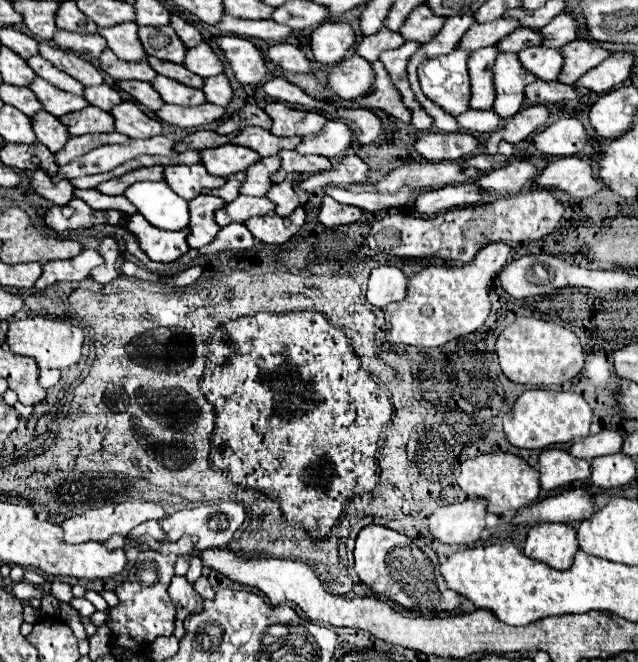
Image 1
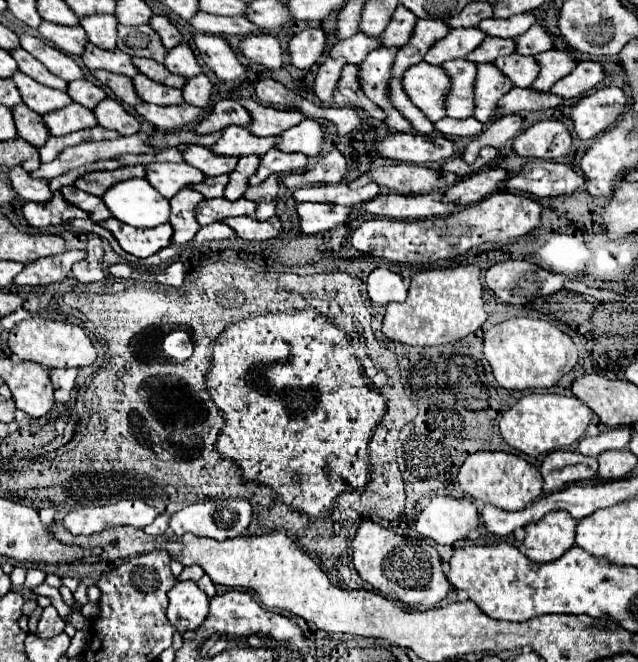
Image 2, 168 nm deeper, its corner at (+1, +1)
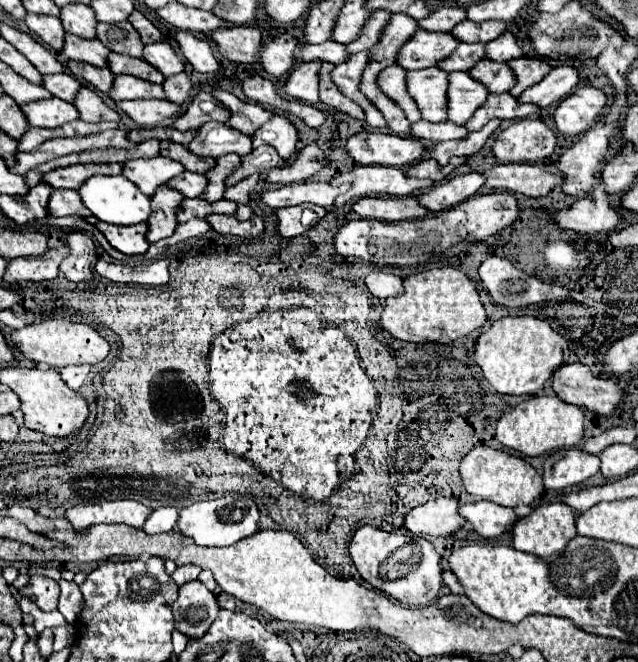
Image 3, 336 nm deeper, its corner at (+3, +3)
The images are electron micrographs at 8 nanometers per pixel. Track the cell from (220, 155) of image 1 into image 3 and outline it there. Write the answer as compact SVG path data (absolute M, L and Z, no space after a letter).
M161 141L159 153L163 157L169 157L173 161L179 161L187 171L193 171L193 173L207 173L209 169L215 167L215 159L211 159L211 157L197 157L187 147L183 147L179 143Z

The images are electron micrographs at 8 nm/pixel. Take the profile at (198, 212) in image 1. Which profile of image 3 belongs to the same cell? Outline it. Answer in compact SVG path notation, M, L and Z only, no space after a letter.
M159 187L151 195L151 217L147 219L147 241L157 243L163 237L171 237L177 227L177 207L183 201L183 195L169 187Z

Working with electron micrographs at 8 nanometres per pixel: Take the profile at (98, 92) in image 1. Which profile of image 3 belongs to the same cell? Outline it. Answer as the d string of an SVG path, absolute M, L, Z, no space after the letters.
M57 73L57 75L45 75L43 83L41 83L47 91L51 91L53 97L59 97L63 101L73 101L73 97L77 95L81 83L69 75L69 73Z

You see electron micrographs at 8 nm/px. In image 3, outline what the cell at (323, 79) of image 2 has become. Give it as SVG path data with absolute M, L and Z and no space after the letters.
M309 61L299 63L291 69L287 81L285 81L285 93L289 99L305 101L305 103L317 103L319 101L319 65L321 61Z

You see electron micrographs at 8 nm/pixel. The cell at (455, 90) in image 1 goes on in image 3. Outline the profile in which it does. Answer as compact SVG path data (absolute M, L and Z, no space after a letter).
M389 65L387 69L383 69L379 73L377 85L387 97L391 97L391 101L395 101L403 109L405 117L413 123L413 121L421 119L421 113L405 89L405 73L407 71L401 69L399 65Z

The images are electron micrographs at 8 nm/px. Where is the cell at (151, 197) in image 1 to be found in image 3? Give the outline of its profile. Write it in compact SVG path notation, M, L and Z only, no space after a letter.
M97 175L97 177L89 177L81 187L79 187L79 195L83 205L87 205L87 209L103 223L111 223L111 225L135 225L141 221L147 221L149 213L151 213L151 199L147 195L143 195L131 181L127 181L125 177L107 177L107 175Z

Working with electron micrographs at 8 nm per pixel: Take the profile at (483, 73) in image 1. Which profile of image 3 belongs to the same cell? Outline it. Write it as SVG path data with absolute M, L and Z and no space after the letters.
M439 67L407 71L407 93L419 105L423 121L447 119L447 73Z

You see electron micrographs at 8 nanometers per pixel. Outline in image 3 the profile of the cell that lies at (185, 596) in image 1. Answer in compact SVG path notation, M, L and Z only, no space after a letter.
M189 581L179 589L179 597L173 603L175 629L189 639L199 639L209 631L219 613L215 595L201 583Z

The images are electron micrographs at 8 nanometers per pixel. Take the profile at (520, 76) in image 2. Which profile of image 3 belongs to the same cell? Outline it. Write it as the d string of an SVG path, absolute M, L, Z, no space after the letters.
M481 59L467 73L471 73L475 81L485 85L489 93L507 93L511 85L515 85L515 75L507 67L507 63L495 63L495 61Z

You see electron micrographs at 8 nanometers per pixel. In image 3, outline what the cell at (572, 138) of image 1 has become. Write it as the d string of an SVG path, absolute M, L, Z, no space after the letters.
M519 119L499 131L491 153L505 163L535 163L551 157L555 143L555 133L543 121Z

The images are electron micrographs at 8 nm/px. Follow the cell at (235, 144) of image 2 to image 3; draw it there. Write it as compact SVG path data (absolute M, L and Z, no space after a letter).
M207 123L201 125L197 137L187 145L187 149L199 157L221 157L227 153L247 155L251 153L251 137L231 129L227 123Z

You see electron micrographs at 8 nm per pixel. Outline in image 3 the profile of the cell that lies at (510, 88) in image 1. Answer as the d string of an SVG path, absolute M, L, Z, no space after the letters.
M467 71L449 73L447 89L447 121L463 125L479 105L487 99L487 89L481 83L471 79Z

